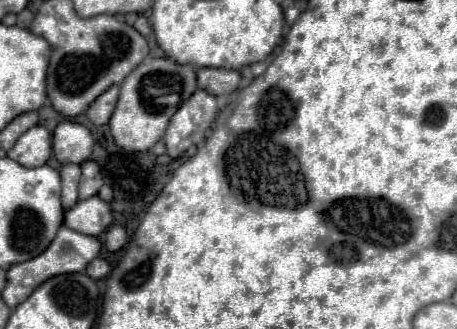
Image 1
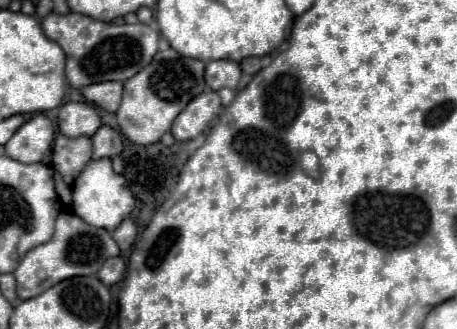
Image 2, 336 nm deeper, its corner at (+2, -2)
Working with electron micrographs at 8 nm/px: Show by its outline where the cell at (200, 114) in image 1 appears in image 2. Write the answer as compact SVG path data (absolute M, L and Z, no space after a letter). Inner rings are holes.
M206 90L200 96L196 96L174 120L172 124L172 136L176 140L192 140L200 136L210 120L218 114L220 110L220 96L214 90Z

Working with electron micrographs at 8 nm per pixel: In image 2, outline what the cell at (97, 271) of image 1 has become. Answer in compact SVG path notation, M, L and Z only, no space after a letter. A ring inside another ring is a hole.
M116 256L116 258L112 258L112 260L106 260L106 262L104 262L104 268L100 268L100 272L98 272L96 276L98 276L104 284L112 286L112 284L116 284L116 282L122 280L124 268L126 268L124 260L122 260L120 256Z

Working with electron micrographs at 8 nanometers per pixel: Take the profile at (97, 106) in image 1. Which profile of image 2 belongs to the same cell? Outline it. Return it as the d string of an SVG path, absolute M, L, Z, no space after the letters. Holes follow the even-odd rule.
M100 82L100 84L90 84L88 88L82 90L84 98L98 108L106 112L116 112L122 100L122 82Z

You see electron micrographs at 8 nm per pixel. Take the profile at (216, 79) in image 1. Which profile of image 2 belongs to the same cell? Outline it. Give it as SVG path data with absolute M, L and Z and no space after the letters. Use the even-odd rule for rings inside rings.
M214 60L206 64L206 86L212 90L238 88L240 64L234 60Z

